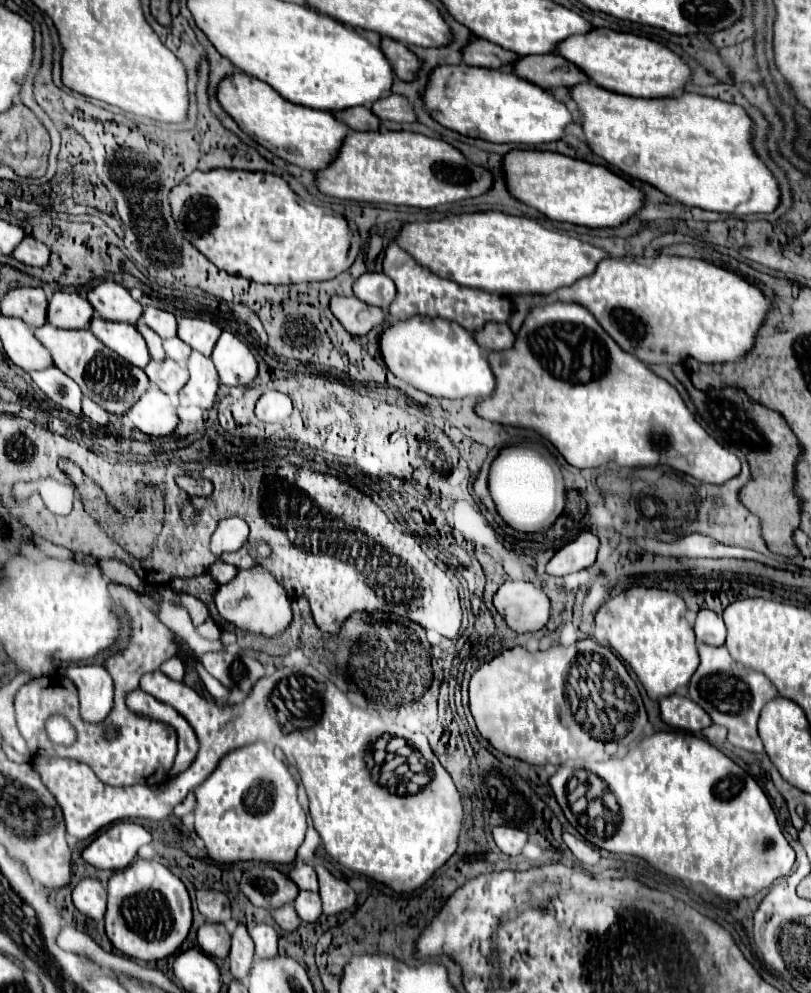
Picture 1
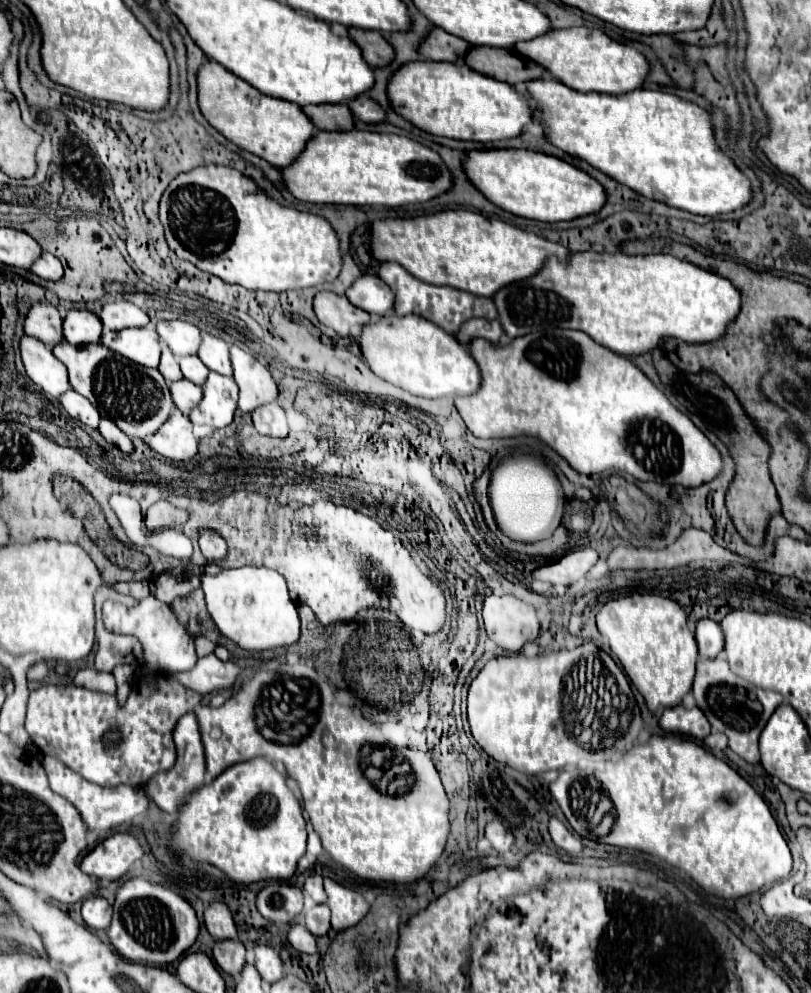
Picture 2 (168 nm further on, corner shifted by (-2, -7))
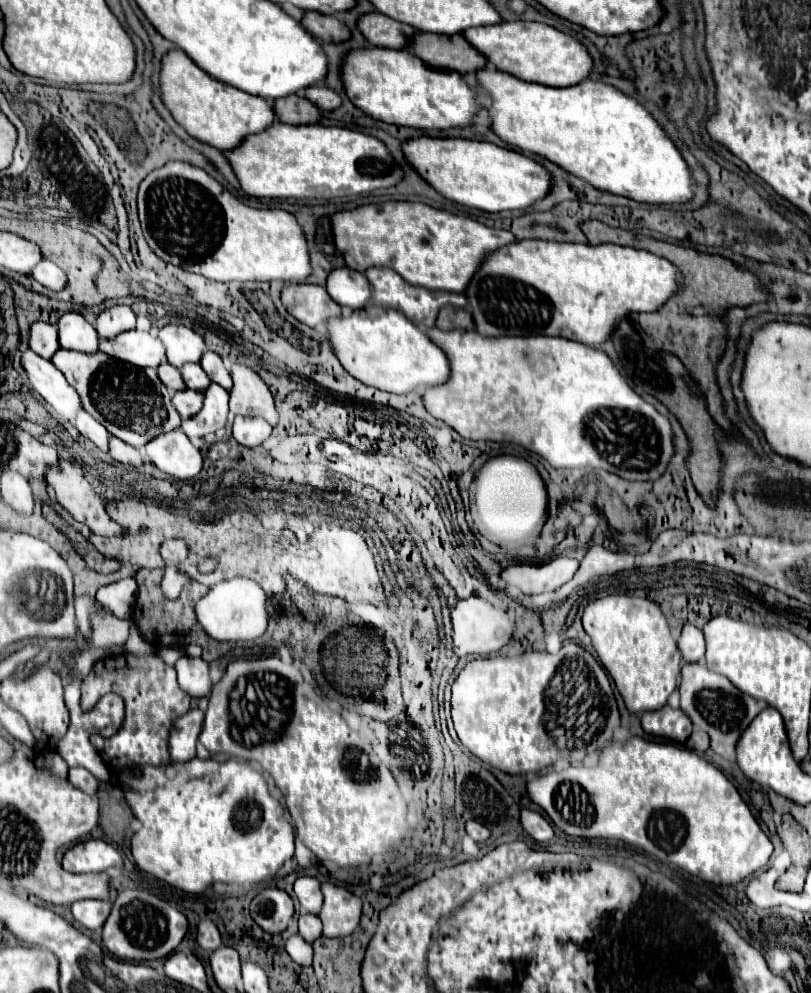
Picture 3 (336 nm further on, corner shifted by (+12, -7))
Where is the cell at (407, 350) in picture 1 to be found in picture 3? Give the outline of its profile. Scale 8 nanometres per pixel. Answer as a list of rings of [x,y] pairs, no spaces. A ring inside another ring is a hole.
[[[366,305],[350,317],[336,317],[328,321],[328,331],[340,363],[364,385],[404,395],[416,389],[444,385],[450,377],[446,353],[412,321],[408,321],[402,313],[396,313],[396,309]]]

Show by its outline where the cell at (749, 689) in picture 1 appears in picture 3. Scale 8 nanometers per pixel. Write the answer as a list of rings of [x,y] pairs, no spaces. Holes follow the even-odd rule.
[[[684,663],[682,665],[682,683],[680,683],[680,705],[682,711],[690,717],[694,729],[706,731],[712,741],[712,751],[724,757],[726,761],[736,761],[736,743],[750,721],[768,707],[766,701],[754,699],[740,689],[736,689],[724,675],[712,673],[704,663]]]

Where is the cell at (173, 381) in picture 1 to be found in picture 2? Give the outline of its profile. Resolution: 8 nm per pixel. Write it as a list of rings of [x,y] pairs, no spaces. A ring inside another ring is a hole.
[[[176,381],[170,385],[170,393],[174,397],[174,405],[184,413],[188,415],[190,409],[194,409],[200,401],[202,401],[202,387],[194,385],[192,381]]]

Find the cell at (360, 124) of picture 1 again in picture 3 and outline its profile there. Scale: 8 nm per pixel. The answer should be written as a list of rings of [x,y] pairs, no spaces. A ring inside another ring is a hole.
[[[302,95],[278,99],[274,105],[274,113],[278,121],[288,125],[314,125],[322,117],[322,111],[312,101],[306,101],[306,97]]]

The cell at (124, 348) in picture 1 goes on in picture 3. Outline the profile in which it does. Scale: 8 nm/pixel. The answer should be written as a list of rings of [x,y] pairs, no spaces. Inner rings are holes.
[[[130,329],[130,331],[124,331],[120,335],[116,335],[112,341],[102,341],[100,339],[100,349],[110,355],[110,357],[116,357],[120,361],[126,361],[126,363],[132,363],[136,367],[158,367],[162,357],[164,357],[164,345],[160,343],[158,337],[152,337],[148,331],[138,331],[138,329]]]

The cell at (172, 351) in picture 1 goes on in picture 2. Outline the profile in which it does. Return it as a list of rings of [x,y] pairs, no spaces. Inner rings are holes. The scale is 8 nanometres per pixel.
[[[196,355],[194,357],[180,357],[178,363],[180,363],[180,369],[186,379],[190,379],[196,385],[204,385],[210,369]]]

